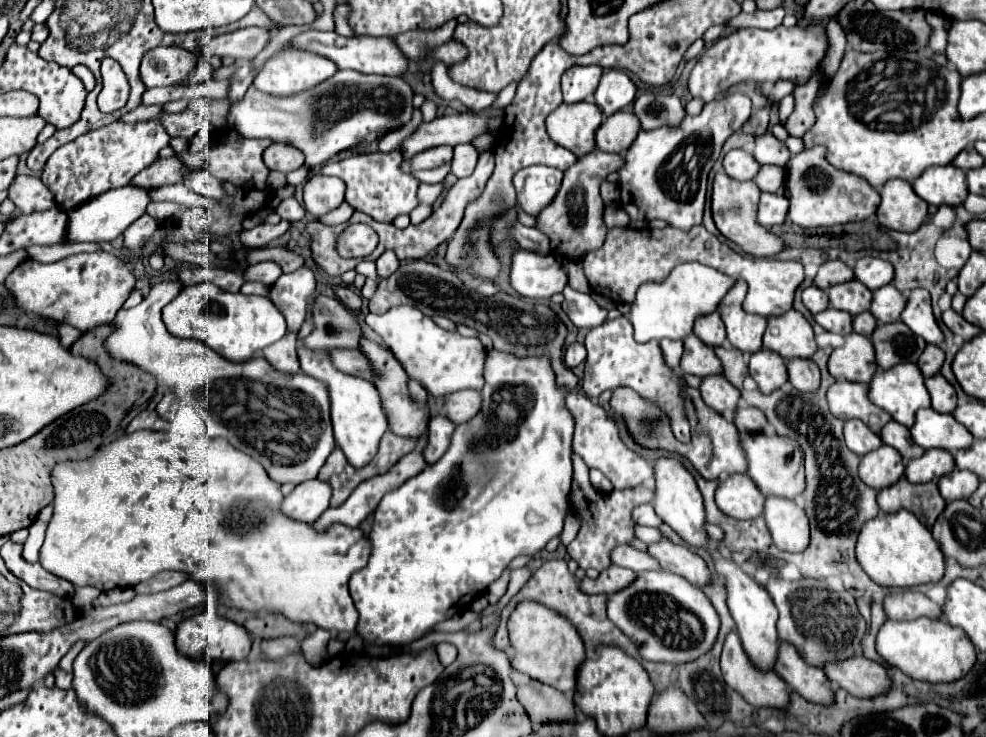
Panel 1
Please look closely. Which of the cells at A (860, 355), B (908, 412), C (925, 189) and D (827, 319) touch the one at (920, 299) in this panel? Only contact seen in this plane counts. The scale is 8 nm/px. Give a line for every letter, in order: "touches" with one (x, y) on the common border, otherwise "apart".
A: apart
B: apart
C: apart
D: apart

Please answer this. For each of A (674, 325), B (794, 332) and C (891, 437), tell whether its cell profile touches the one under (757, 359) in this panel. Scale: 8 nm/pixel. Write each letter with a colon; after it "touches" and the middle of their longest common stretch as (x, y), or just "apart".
A: apart
B: touches (774, 352)
C: apart

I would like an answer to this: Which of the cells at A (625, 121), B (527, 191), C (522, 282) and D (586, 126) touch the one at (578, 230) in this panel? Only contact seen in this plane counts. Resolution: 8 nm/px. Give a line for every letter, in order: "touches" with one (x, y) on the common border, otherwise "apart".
A: touches (608, 152)
B: touches (554, 195)
C: touches (555, 256)
D: touches (586, 153)

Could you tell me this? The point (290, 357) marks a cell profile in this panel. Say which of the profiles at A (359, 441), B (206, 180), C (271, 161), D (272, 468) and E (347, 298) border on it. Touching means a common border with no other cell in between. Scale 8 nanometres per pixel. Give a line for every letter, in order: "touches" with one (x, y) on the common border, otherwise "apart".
A: touches (298, 357)
B: apart
C: apart
D: touches (277, 368)
E: apart

